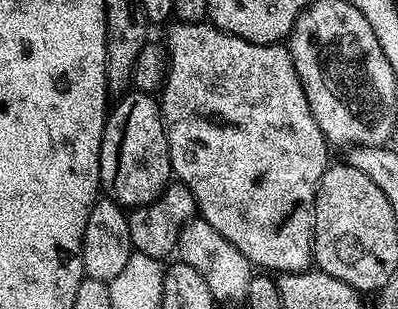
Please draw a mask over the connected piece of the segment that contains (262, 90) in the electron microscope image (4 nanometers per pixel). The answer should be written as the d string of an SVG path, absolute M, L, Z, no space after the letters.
M174 22L169 25L170 33L164 39L164 48L168 53L168 67L166 69L166 79L162 85L160 93L160 107L163 117L166 121L166 137L168 138L168 146L170 147L170 170L171 173L184 185L188 186L188 190L192 190L192 198L196 205L197 211L200 213L201 219L208 221L216 230L220 230L220 234L224 234L224 238L228 238L228 242L232 242L232 246L236 246L236 250L240 250L240 254L244 254L244 258L250 260L251 265L260 267L270 274L281 274L284 272L305 272L311 267L312 253L314 250L314 199L318 193L318 183L323 174L325 174L328 165L331 163L331 149L326 143L324 134L320 130L320 126L316 126L316 118L312 118L312 110L308 106L308 98L304 94L304 86L300 82L300 78L296 74L296 66L290 57L289 47L283 46L281 43L276 44L253 44L244 38L236 38L232 34L222 32L209 22L201 24L183 24Z

